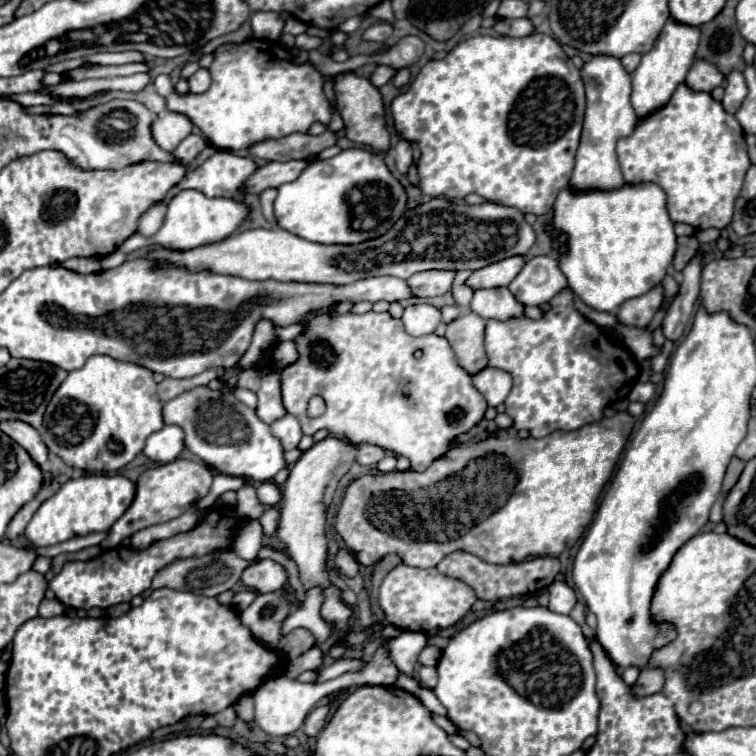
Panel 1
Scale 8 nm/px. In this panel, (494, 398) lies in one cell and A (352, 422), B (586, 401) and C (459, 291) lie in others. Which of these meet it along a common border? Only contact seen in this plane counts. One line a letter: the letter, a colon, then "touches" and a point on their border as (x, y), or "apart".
A: touches (478, 391)
B: touches (508, 373)
C: apart

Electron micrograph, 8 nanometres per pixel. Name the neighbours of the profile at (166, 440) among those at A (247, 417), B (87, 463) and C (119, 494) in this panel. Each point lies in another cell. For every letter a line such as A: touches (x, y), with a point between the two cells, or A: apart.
A: touches (182, 431)
B: touches (148, 437)
C: apart

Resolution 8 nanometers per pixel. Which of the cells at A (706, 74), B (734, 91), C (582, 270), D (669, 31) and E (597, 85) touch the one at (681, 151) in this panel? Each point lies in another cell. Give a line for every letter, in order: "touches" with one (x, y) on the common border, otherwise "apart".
A: touches (695, 89)
B: touches (726, 111)
C: touches (664, 193)
D: touches (662, 104)
E: touches (616, 152)

